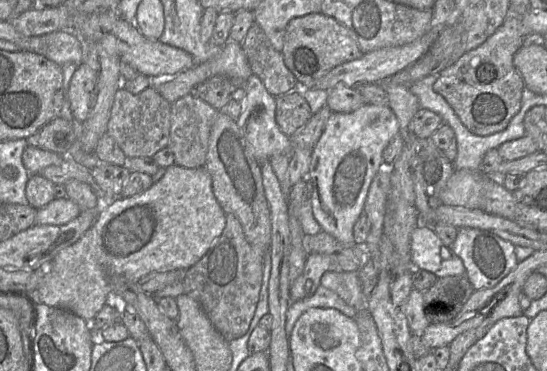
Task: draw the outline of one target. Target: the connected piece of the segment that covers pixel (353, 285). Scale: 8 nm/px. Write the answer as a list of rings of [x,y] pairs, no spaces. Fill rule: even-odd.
[[[325,272],[320,285],[337,293],[348,305],[356,311],[367,309],[359,280],[358,272]]]

